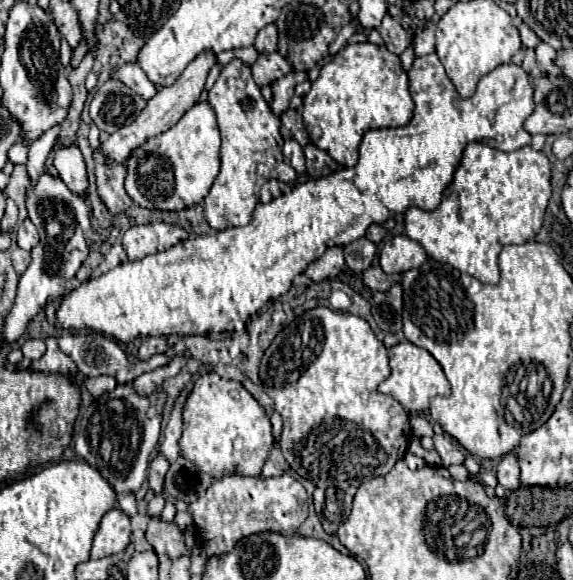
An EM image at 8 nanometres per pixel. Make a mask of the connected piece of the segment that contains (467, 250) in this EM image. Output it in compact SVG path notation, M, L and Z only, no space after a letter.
M469 143L451 185L443 191L441 205L435 211L411 207L405 213L407 237L421 243L429 257L449 263L481 283L495 285L501 249L509 243L525 243L539 233L551 197L549 179L549 159L529 145L505 153L485 143Z

